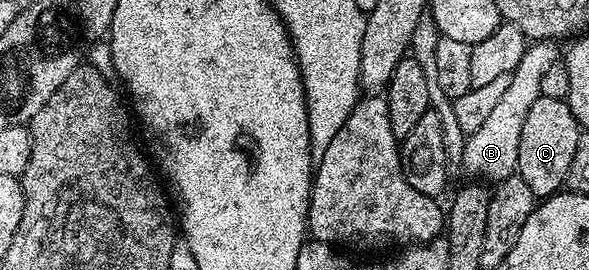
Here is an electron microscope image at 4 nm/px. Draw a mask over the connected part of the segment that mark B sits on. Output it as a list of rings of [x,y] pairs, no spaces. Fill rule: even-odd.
[[[537,40],[526,45],[523,60],[519,60],[513,73],[509,75],[507,92],[503,92],[499,104],[495,104],[495,109],[487,115],[487,120],[483,120],[483,124],[479,124],[479,128],[475,128],[475,132],[465,139],[459,166],[469,173],[470,179],[496,184],[510,178],[516,171],[519,160],[519,132],[523,132],[523,120],[531,104],[535,104],[535,100],[541,97],[543,72],[547,72],[547,68],[559,60],[557,46],[558,43],[553,40]]]

